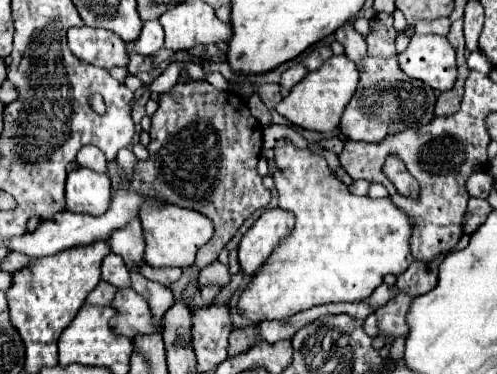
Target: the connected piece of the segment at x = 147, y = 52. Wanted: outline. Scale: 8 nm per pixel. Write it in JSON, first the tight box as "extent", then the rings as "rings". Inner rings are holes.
{"extent":[133,20,163,56],"rings":[[[157,20],[145,22],[139,38],[133,44],[135,44],[135,52],[141,54],[141,56],[153,56],[155,52],[159,52],[163,48],[163,28],[161,28],[161,24]]]}

